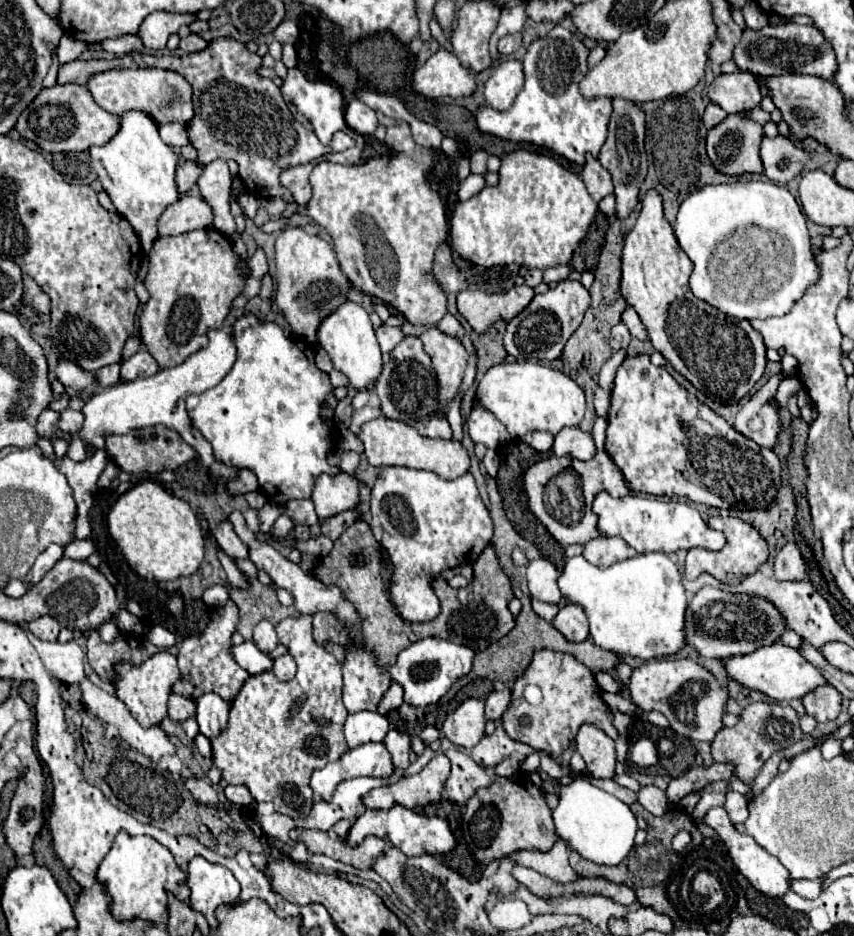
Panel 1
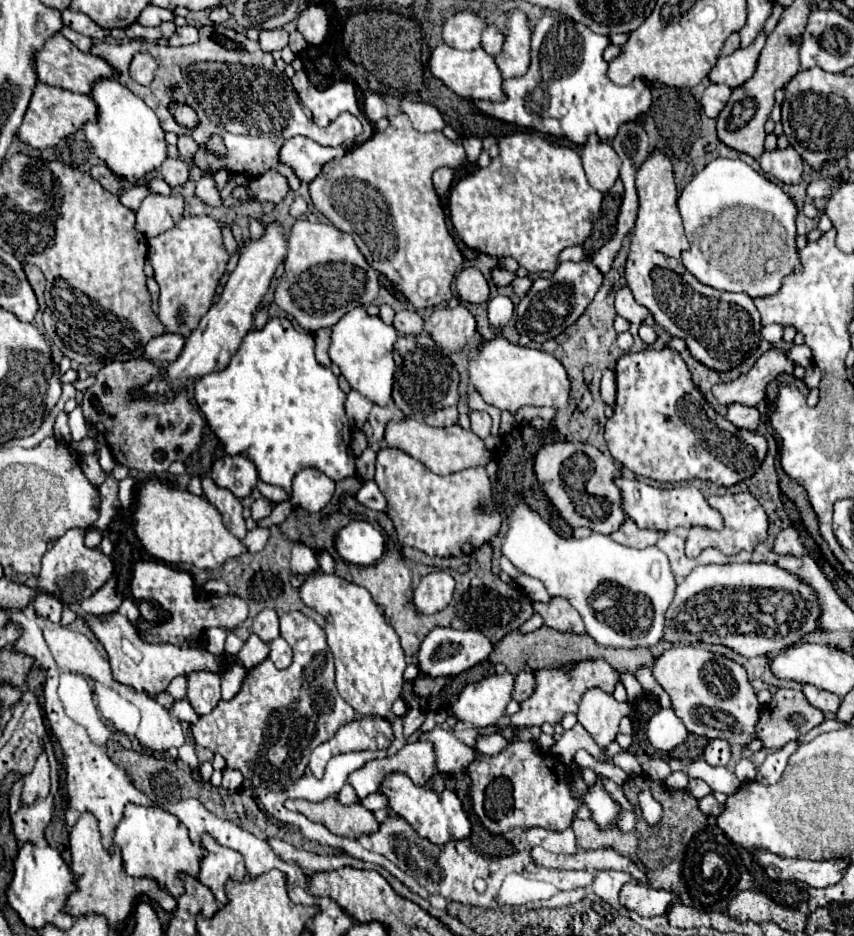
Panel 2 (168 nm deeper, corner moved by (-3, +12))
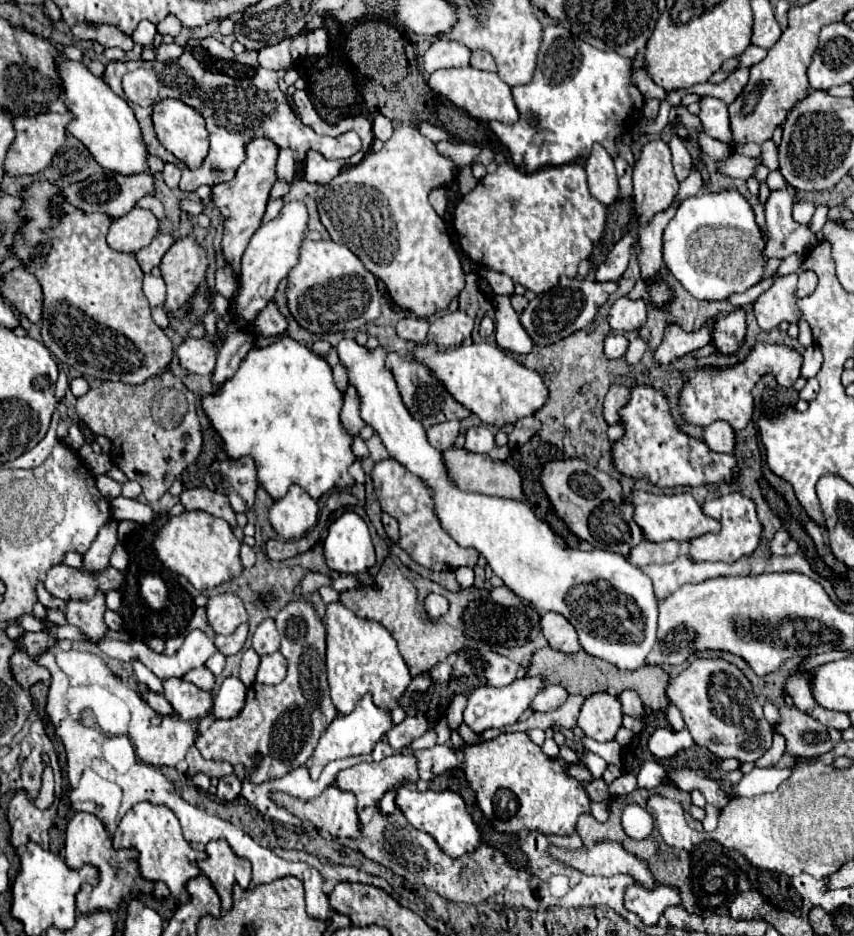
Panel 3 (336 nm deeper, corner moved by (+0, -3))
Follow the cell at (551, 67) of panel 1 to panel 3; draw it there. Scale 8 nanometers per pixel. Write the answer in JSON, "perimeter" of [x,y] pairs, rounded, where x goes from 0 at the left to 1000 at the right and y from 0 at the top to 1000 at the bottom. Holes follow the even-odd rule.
{"perimeter":[[[643,27],[636,35],[629,74],[619,91],[601,93],[608,129],[601,134],[575,129],[573,136],[589,151],[598,174],[612,183],[662,176],[676,168],[690,168],[694,153],[704,153],[722,168],[720,149],[732,144],[751,125],[755,106],[739,87],[741,67],[720,54],[701,54],[669,37],[659,27]]]}

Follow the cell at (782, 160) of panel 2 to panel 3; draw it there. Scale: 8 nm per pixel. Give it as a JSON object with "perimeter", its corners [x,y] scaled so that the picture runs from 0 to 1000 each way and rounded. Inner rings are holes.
{"perimeter":[[[922,198],[919,202],[903,206],[896,217],[896,277],[919,277],[926,270],[945,272],[957,262],[957,253],[947,247],[947,243],[936,240],[926,232],[931,217],[929,206],[931,202]]]}

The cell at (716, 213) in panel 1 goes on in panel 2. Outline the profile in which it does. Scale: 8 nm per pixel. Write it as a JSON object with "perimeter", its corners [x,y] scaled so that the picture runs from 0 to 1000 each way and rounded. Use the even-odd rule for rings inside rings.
{"perimeter":[[[838,169],[829,173],[801,199],[794,212],[794,224],[808,259],[808,267],[799,269],[799,280],[822,303],[845,312],[871,312],[878,318],[899,318],[916,308],[920,295],[937,291],[937,269],[932,263],[934,222],[930,212],[911,192],[899,192],[869,171]]]}

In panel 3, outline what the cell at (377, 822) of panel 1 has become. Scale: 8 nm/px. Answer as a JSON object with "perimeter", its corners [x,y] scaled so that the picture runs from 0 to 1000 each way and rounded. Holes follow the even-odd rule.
{"perimeter":[[[472,839],[472,841],[465,843],[465,862],[474,869],[477,877],[486,886],[493,886],[493,888],[507,892],[512,896],[514,905],[519,907],[519,911],[523,911],[530,918],[556,909],[559,903],[561,903],[563,888],[554,879],[544,856],[533,845],[526,845],[526,843],[523,845],[505,845],[505,843],[488,845],[479,839]]]}

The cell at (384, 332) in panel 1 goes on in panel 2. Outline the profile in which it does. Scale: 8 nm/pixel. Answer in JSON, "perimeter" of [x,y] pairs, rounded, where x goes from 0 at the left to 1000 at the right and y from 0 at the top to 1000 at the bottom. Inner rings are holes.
{"perimeter":[[[471,331],[461,338],[459,348],[464,350],[466,357],[492,357],[496,353],[496,342],[480,331]]]}

